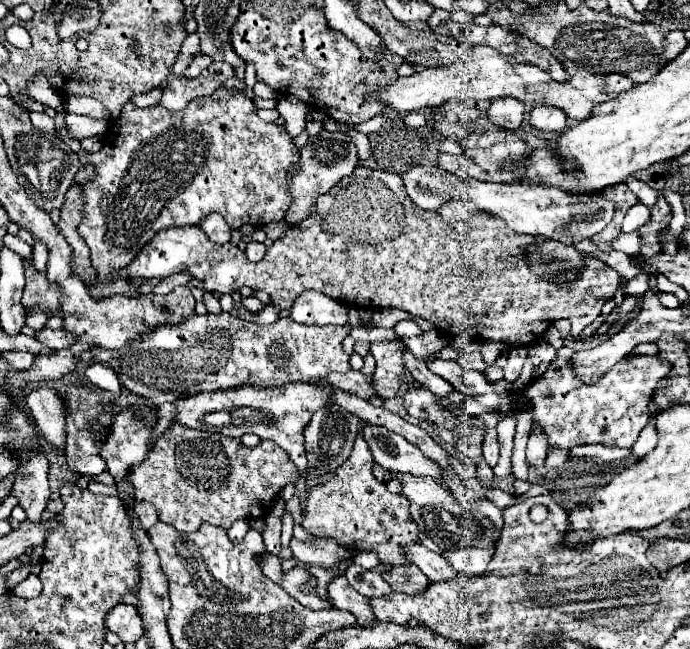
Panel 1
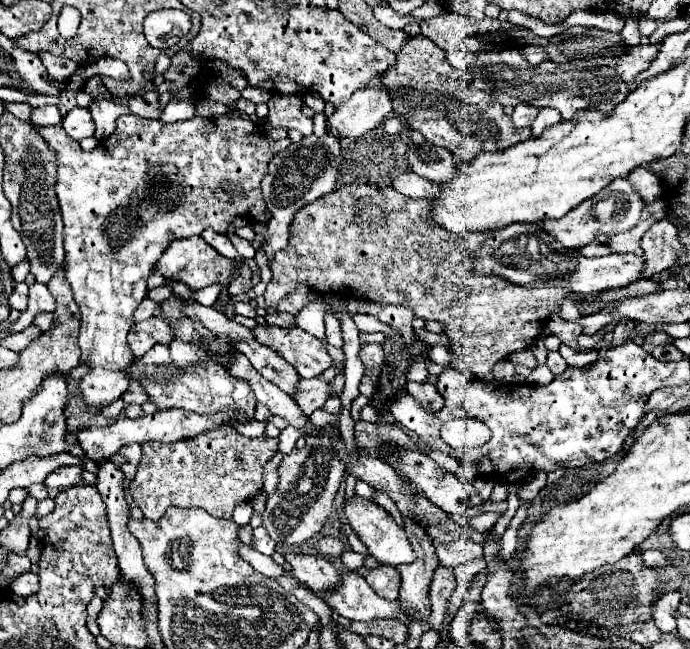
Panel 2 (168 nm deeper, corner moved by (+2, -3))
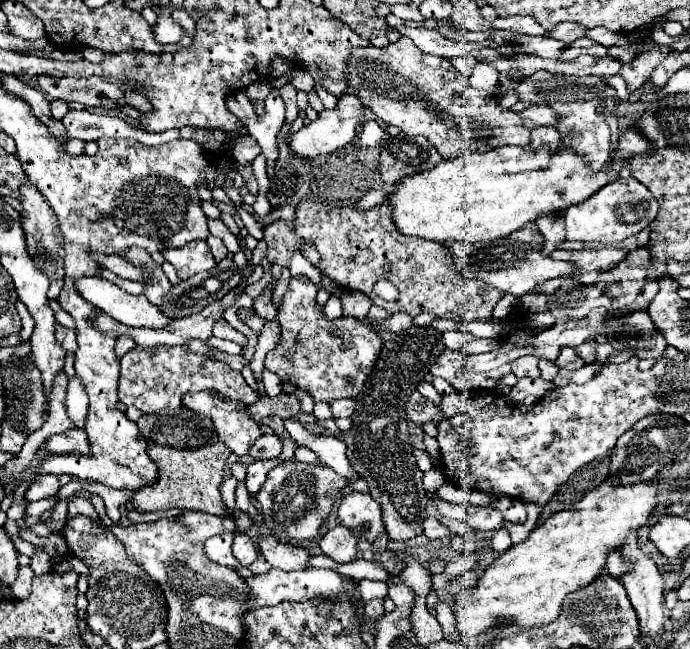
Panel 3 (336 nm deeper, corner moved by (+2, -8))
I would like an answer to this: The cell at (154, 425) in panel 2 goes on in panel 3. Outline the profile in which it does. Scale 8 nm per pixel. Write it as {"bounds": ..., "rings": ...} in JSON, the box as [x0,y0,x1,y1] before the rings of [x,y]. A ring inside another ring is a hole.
{"bounds":[42,429,88,455],"rings":[[[70,429],[58,435],[52,435],[42,449],[56,453],[56,455],[66,455],[66,453],[78,453],[78,455],[88,455],[88,437],[84,435],[84,429]]]}

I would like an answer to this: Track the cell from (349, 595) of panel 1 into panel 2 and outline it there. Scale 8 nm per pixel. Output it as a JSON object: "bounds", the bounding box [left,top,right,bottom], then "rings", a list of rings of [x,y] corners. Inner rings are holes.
{"bounds":[284,554,340,594],"rings":[[[284,554],[284,558],[292,566],[294,578],[308,584],[316,594],[340,584],[340,572],[322,556]]]}

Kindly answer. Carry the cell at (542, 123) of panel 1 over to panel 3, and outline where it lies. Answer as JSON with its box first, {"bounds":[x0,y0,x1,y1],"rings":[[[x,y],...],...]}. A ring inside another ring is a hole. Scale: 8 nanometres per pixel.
{"bounds":[530,127,560,149],"rings":[[[536,127],[536,129],[532,129],[530,147],[538,149],[544,143],[548,143],[550,149],[558,149],[560,147],[560,133],[558,133],[556,127]]]}

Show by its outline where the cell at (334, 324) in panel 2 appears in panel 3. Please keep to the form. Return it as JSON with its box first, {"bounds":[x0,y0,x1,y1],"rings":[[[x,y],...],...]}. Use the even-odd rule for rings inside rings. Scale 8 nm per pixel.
{"bounds":[324,297,342,319],"rings":[[[330,297],[328,303],[324,305],[324,315],[326,319],[338,319],[342,315],[342,307],[340,307],[340,299],[338,297]]]}

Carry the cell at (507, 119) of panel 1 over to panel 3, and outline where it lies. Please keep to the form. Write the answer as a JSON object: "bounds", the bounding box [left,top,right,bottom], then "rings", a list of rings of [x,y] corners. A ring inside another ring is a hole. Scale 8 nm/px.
{"bounds":[520,105,556,129],"rings":[[[530,105],[520,113],[520,117],[524,119],[526,129],[534,129],[540,125],[556,125],[556,113],[548,105]]]}

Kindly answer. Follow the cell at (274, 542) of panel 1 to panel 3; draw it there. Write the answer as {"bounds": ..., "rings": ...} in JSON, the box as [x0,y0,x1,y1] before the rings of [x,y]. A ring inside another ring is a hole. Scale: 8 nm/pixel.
{"bounds":[232,535,258,565],"rings":[[[236,535],[232,551],[234,551],[236,559],[242,561],[242,565],[250,565],[250,563],[254,563],[258,559],[256,541],[252,541],[248,535]]]}

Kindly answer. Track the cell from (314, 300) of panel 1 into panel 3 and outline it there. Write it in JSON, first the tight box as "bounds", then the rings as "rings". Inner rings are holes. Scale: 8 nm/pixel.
{"bounds":[254,297,276,321],"rings":[[[258,297],[256,301],[254,301],[254,311],[262,317],[262,319],[266,319],[266,321],[274,321],[276,319],[276,307],[272,305],[272,301],[268,299],[268,297]]]}

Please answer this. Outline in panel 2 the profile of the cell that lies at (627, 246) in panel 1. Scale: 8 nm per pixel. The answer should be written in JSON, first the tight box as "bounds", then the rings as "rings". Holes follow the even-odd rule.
{"bounds":[576,242,612,256],"rings":[[[592,242],[592,244],[588,244],[588,246],[584,246],[584,248],[576,248],[576,250],[578,250],[582,256],[606,256],[606,254],[612,252],[608,246],[598,244],[598,242]]]}

